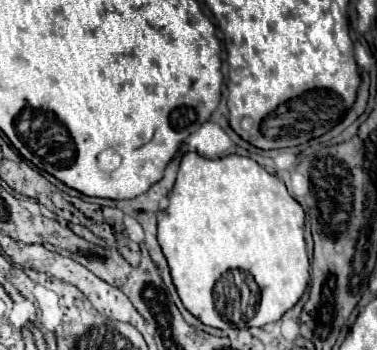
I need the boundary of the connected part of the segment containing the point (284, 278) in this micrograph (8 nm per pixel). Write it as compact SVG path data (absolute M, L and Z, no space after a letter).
M185 153L181 159L181 167L177 173L177 181L173 191L169 193L169 207L159 215L159 225L157 225L157 237L159 245L167 257L169 269L173 283L177 287L177 293L183 301L183 305L205 325L217 327L217 329L243 329L243 327L263 327L265 323L279 321L305 293L307 283L309 283L309 257L307 257L307 247L305 247L305 211L303 207L287 193L285 183L277 177L267 173L257 161L241 155L227 155L221 159L207 159L201 157L199 153Z

